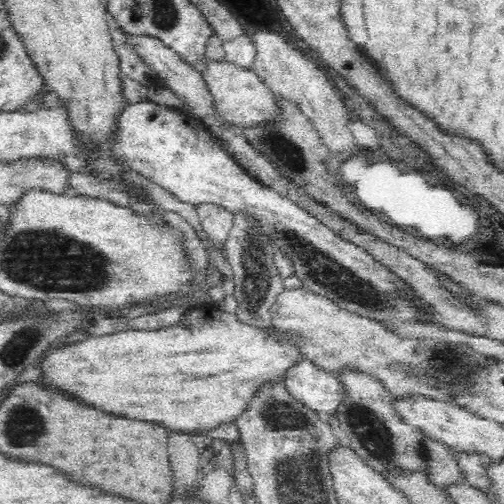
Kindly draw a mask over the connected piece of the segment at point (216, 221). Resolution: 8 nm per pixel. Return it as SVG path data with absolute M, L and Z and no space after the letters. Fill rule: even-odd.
M200 205L196 209L200 226L208 238L219 247L223 246L233 229L235 216L216 205Z

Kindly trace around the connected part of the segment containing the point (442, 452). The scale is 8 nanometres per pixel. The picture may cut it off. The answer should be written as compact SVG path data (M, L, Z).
M422 435L420 438L420 457L424 459L424 470L428 481L442 488L452 482L463 482L454 452L434 439Z

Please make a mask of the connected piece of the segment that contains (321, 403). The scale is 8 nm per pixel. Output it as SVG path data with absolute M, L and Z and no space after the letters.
M300 358L284 372L283 385L290 396L319 415L331 415L340 402L340 383L334 372Z

